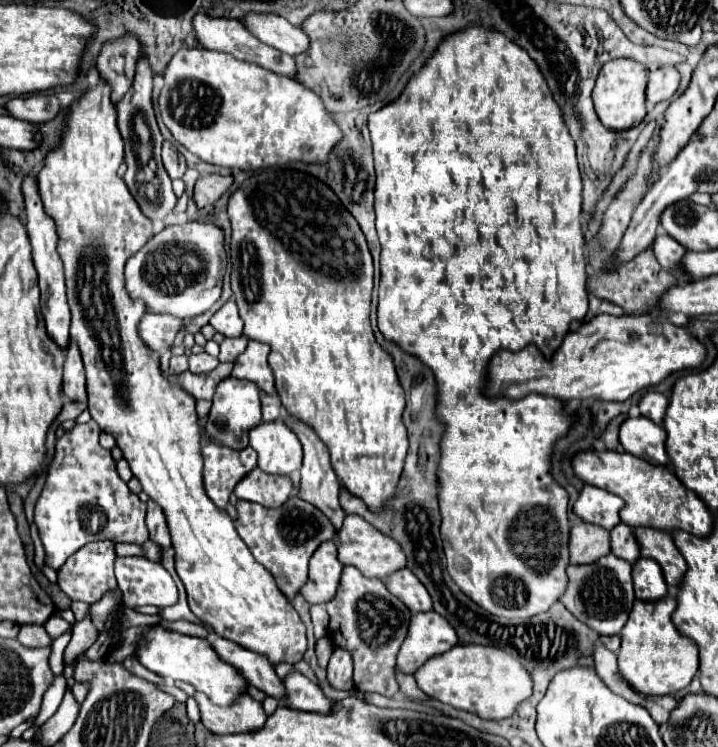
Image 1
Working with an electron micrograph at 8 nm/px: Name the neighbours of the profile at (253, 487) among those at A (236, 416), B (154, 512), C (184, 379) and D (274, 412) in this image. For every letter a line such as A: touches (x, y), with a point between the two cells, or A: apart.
A: apart
B: apart
C: apart
D: apart

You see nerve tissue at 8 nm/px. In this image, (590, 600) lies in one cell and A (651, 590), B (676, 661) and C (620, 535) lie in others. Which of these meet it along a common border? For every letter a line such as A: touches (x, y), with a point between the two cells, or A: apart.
A: touches (632, 582)
B: touches (628, 618)
C: touches (620, 558)

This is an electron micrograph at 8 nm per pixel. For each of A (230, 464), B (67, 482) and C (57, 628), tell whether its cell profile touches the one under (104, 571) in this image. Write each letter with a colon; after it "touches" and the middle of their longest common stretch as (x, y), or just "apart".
A: apart
B: touches (83, 546)
C: apart

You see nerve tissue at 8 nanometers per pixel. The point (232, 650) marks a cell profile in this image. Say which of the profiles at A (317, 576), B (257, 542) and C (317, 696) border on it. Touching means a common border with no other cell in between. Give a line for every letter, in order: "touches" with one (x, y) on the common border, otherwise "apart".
A: apart
B: apart
C: touches (284, 689)

